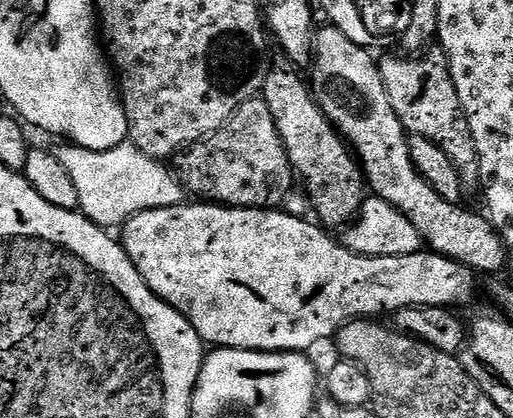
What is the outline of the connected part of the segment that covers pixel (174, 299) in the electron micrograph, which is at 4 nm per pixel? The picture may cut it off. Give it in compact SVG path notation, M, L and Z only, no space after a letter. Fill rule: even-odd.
M190 201L177 207L161 207L151 211L136 213L126 222L120 231L120 242L128 253L132 265L144 277L148 289L157 299L163 299L170 307L177 309L189 323L194 326L203 344L213 345L215 348L235 347L245 351L300 351L309 352L309 347L322 343L325 339L333 340L346 323L353 323L356 319L370 319L371 317L386 317L395 311L402 311L405 307L449 307L454 303L466 303L474 295L475 272L460 265L443 255L435 255L429 249L423 249L411 255L397 255L396 257L368 257L357 255L346 248L345 242L333 239L329 230L323 229L317 222L309 223L298 215L289 215L286 209L263 209L260 207L228 207L209 201Z

